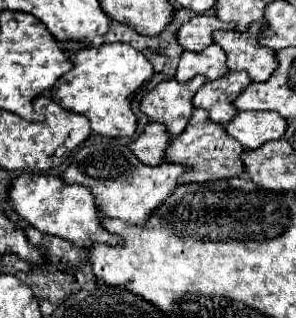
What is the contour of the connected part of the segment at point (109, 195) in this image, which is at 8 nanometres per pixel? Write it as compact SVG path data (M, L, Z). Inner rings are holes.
M93 142L77 150L73 162L63 174L69 184L89 186L95 194L99 212L105 218L121 218L131 224L145 224L149 216L175 192L179 186L179 176L189 168L181 164L165 162L161 166L143 164L125 144L115 142Z

